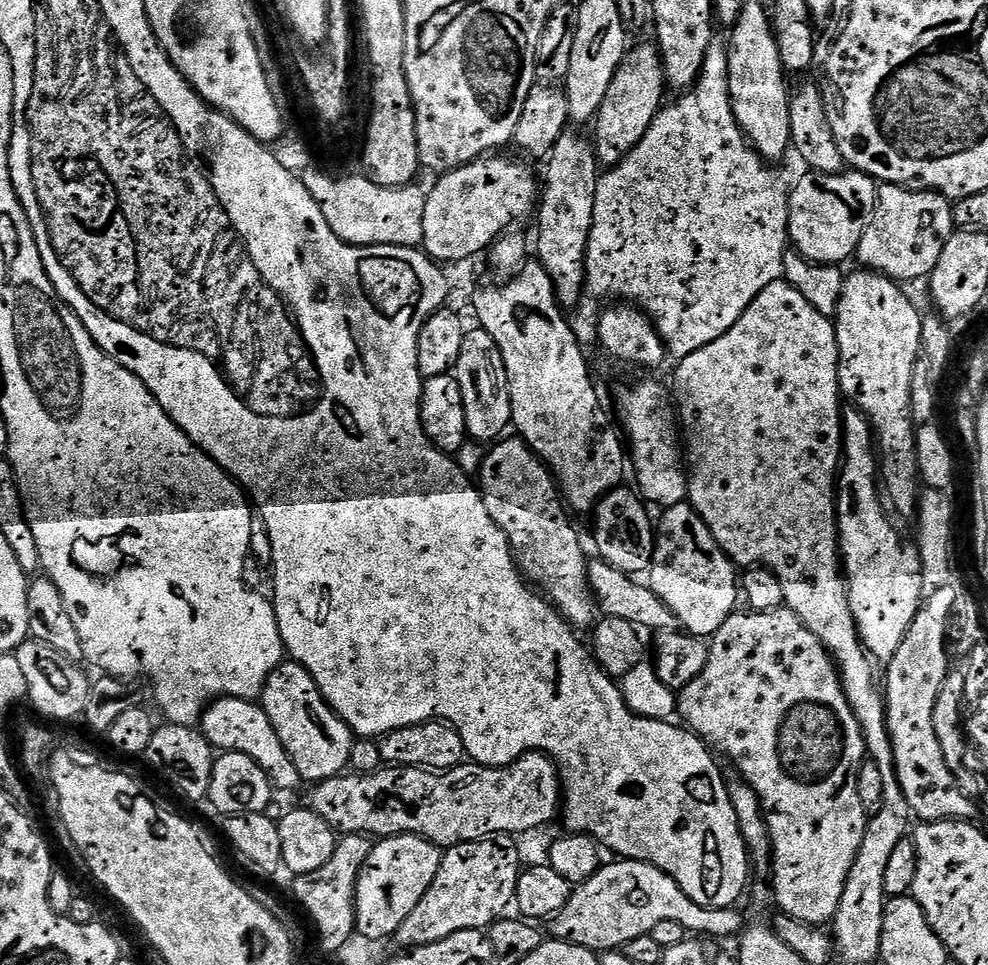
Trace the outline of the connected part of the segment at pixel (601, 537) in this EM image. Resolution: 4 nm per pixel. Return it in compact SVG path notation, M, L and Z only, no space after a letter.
M627 486L613 488L596 503L591 513L592 536L596 539L596 548L600 551L599 559L614 566L614 570L636 578L647 573L652 567L656 553L656 534L654 520L648 517L649 505L635 491Z

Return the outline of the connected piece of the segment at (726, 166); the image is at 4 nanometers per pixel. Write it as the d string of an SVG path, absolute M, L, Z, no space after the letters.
M720 38L713 39L710 50L706 52L704 69L700 71L700 77L696 79L694 87L685 91L681 95L684 97L677 104L669 103L661 107L650 130L646 130L642 142L638 142L634 150L624 153L619 164L609 167L601 175L594 198L594 226L590 230L590 242L584 263L584 283L587 291L593 292L596 296L605 296L608 302L627 302L639 308L656 327L656 333L664 341L665 349L671 355L673 352L676 358L694 354L694 350L702 350L702 346L710 346L710 342L722 338L722 334L726 334L730 326L734 326L734 322L742 318L742 314L751 306L754 298L758 298L758 294L762 294L766 286L783 277L784 254L790 248L788 235L790 192L787 187L784 189L783 182L776 177L776 172L772 169L775 167L769 166L764 157L752 147L736 120L728 81L729 51L729 45L725 41L723 44Z

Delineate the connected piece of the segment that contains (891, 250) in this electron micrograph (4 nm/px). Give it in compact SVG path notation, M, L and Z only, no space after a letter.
M897 184L879 185L876 206L866 234L856 248L855 259L861 260L869 272L878 272L891 280L920 280L931 277L938 258L942 258L942 246L952 236L954 221L952 204L939 192L915 192Z

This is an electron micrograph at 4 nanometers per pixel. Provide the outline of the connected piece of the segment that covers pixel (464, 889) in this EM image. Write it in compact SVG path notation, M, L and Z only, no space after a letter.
M511 835L475 840L447 849L440 857L438 874L434 874L434 882L430 882L422 902L418 902L410 918L406 918L402 937L404 936L408 946L419 946L442 942L442 938L450 938L450 934L458 934L462 930L487 929L507 913L504 912L507 908L513 907L521 871L516 841Z

